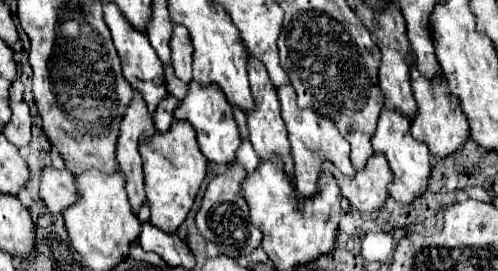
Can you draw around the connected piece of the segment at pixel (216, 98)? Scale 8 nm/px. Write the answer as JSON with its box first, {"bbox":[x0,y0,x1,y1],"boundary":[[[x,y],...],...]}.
{"bbox":[174,81,242,165],"boundary":[[[192,81],[188,95],[182,101],[182,105],[174,111],[174,117],[180,121],[188,121],[196,129],[200,151],[206,155],[208,161],[218,163],[218,165],[230,165],[236,161],[236,151],[242,141],[238,135],[238,125],[232,115],[232,105],[226,101],[220,89],[214,89],[214,85],[200,87]]]}

